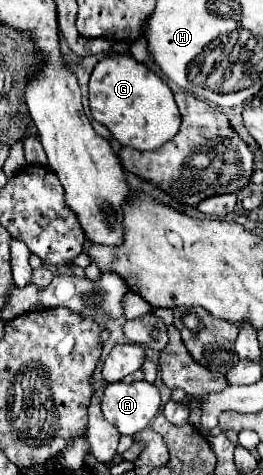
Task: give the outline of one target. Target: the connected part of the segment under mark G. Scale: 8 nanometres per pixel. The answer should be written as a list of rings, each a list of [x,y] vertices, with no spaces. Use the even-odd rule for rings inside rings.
[[[111,54],[97,62],[89,78],[89,108],[93,120],[103,124],[123,146],[157,150],[179,130],[179,110],[169,86],[131,54]]]

